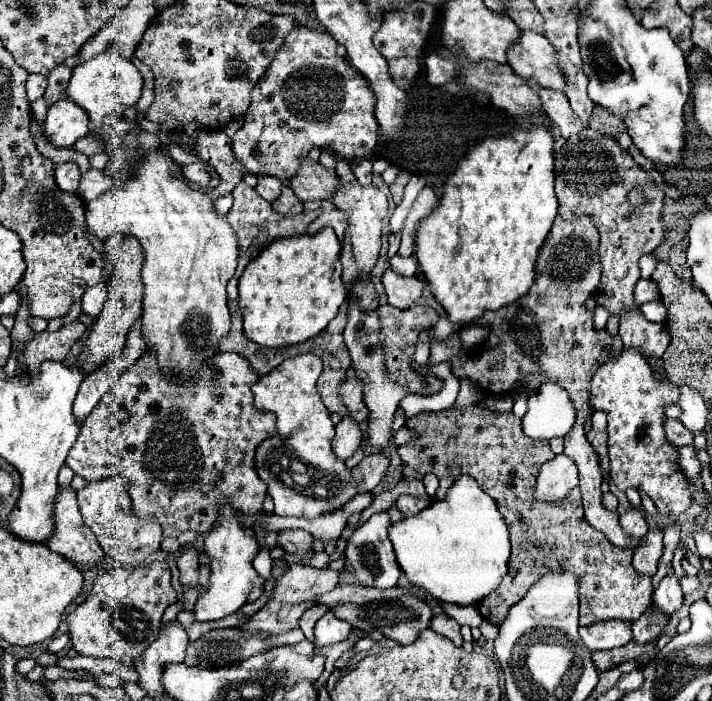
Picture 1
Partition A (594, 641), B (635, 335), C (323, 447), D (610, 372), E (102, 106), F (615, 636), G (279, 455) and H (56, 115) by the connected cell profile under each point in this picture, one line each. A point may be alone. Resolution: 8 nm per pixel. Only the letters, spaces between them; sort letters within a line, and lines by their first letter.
A F
B
C G
D
E
H

